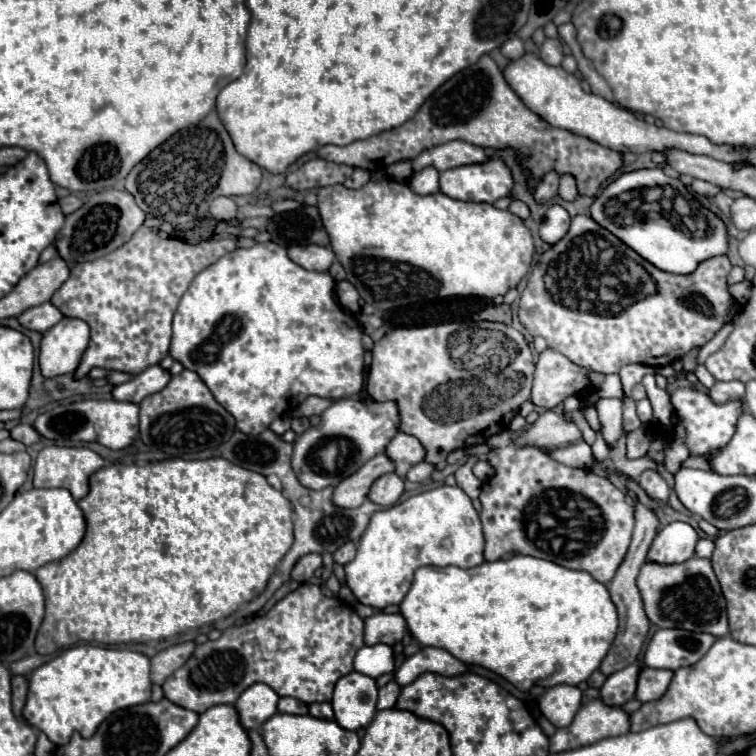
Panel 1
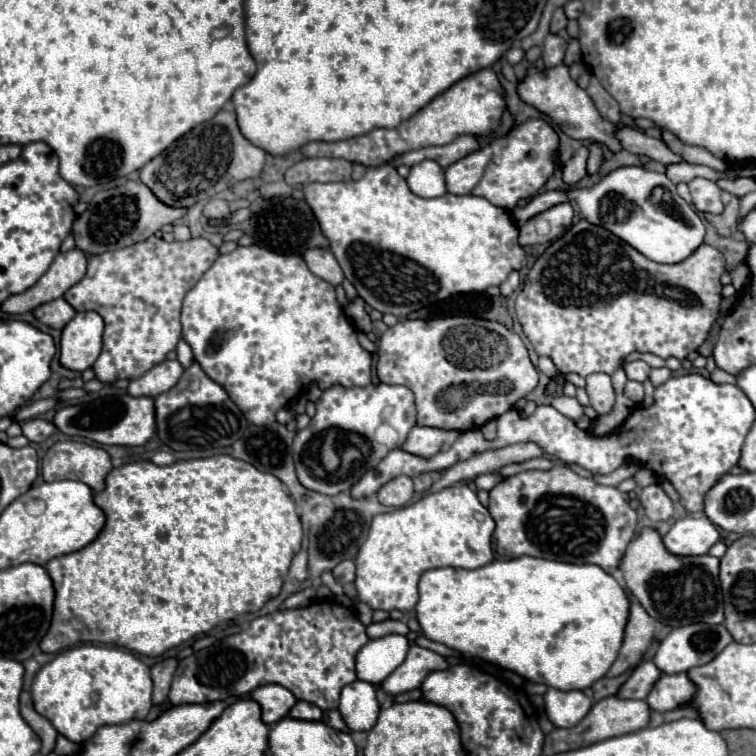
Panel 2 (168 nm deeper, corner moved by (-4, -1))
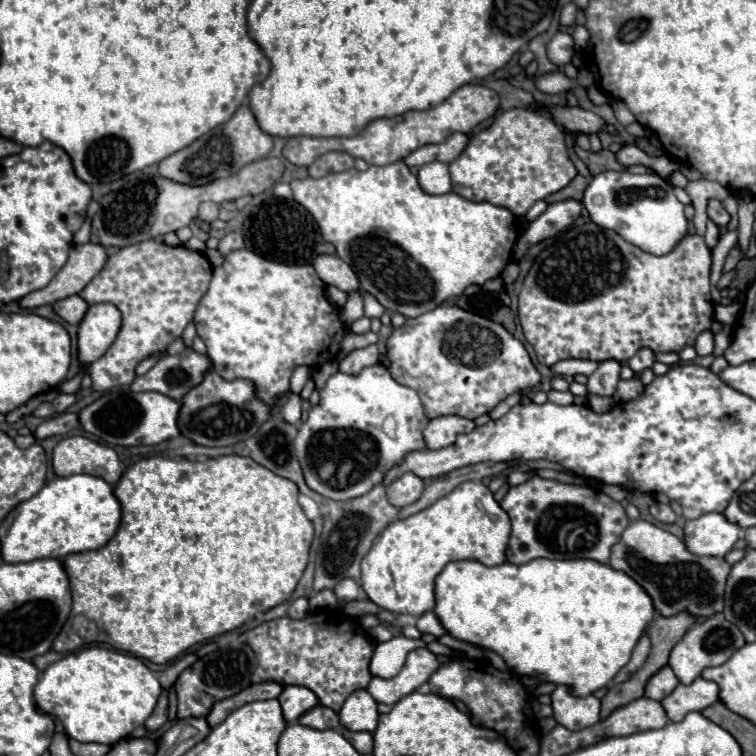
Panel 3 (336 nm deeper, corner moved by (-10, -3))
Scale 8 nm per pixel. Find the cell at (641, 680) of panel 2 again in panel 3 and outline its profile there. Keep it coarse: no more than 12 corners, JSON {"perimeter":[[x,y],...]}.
{"perimeter":[[670,666],[648,680],[644,696],[664,700],[680,680]]}

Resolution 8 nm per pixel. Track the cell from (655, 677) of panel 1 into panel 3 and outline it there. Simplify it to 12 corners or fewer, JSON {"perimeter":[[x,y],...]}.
{"perimeter":[[696,678],[662,700],[672,722],[720,702],[718,684]]}

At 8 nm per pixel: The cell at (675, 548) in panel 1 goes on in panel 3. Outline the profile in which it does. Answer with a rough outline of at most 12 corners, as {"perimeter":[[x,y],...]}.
{"perimeter":[[720,512],[684,524],[684,542],[698,556],[724,558],[742,528]]}

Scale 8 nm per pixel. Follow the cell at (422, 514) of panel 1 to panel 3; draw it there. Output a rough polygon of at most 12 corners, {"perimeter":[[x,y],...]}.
{"perimeter":[[462,482],[362,558],[384,610],[422,616],[448,562],[506,562],[510,518]]}

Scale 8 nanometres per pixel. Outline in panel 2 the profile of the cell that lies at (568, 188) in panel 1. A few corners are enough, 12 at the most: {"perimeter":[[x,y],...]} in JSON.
{"perimeter":[[580,146],[562,166],[562,180],[570,186],[586,176],[588,148]]}

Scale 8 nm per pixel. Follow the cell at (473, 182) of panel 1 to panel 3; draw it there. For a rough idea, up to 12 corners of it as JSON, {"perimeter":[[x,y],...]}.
{"perimeter":[[498,114],[450,162],[452,190],[526,216],[576,176],[564,130]]}

